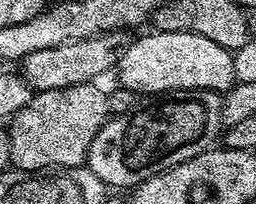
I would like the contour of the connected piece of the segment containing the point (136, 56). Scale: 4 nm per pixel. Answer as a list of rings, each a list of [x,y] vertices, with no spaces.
[[[152,30],[151,35],[143,35],[124,46],[118,60],[118,86],[128,87],[143,97],[173,91],[218,91],[226,93],[234,87],[237,80],[233,73],[233,54],[227,51],[217,41],[209,41],[209,37],[197,37],[197,33],[165,33]]]

